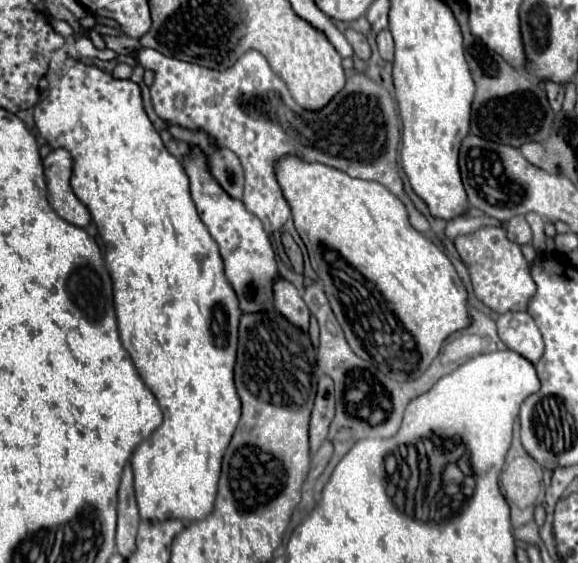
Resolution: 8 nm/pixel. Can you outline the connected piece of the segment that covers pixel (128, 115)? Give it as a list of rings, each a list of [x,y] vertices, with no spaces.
[[[58,49],[52,55],[50,67],[58,67],[58,79],[52,83],[52,87],[46,91],[46,95],[42,97],[42,101],[34,107],[34,121],[36,127],[40,131],[40,135],[52,145],[52,147],[64,147],[70,151],[72,159],[74,159],[74,173],[72,173],[72,189],[76,193],[76,197],[88,207],[88,211],[92,209],[92,222],[98,228],[98,235],[103,243],[104,260],[112,283],[114,283],[114,307],[116,307],[116,317],[118,317],[118,331],[120,331],[120,339],[124,333],[124,349],[130,353],[132,363],[138,371],[138,375],[144,379],[144,383],[150,387],[150,391],[154,393],[154,397],[158,399],[158,405],[164,413],[164,421],[162,425],[144,441],[136,447],[134,455],[132,455],[132,469],[134,469],[134,489],[136,489],[136,501],[138,501],[138,509],[140,509],[140,519],[142,521],[168,521],[168,519],[186,519],[186,523],[190,521],[202,521],[204,517],[208,517],[214,511],[214,499],[218,493],[218,479],[220,479],[220,467],[222,467],[222,457],[224,451],[236,431],[240,413],[242,413],[242,403],[240,397],[236,393],[236,385],[234,385],[234,365],[236,365],[236,347],[238,347],[238,323],[240,323],[240,307],[236,301],[236,293],[232,293],[232,287],[226,281],[224,275],[224,265],[222,265],[222,257],[218,253],[218,245],[216,241],[210,237],[206,225],[200,221],[194,201],[190,199],[190,189],[188,189],[188,177],[182,169],[182,163],[172,157],[168,153],[168,149],[164,147],[160,135],[156,133],[156,129],[152,127],[144,107],[142,107],[142,95],[140,95],[140,87],[130,81],[118,81],[112,79],[112,75],[100,71],[94,65],[76,61],[74,57],[70,57],[64,49]]]

